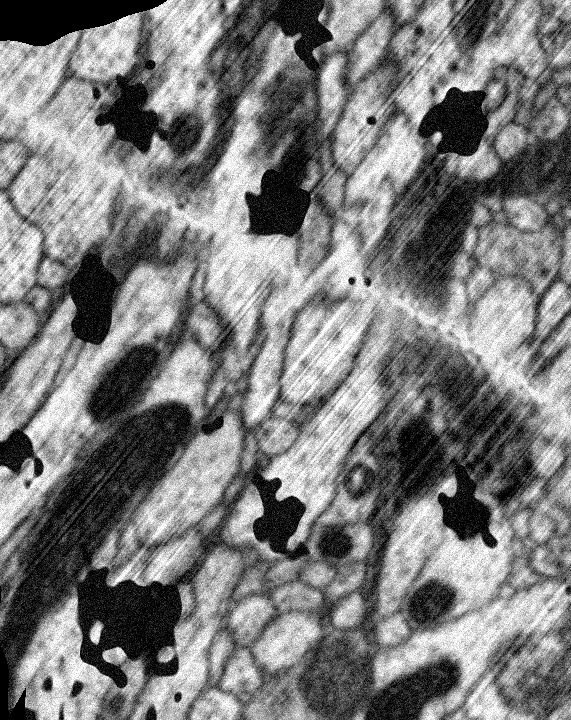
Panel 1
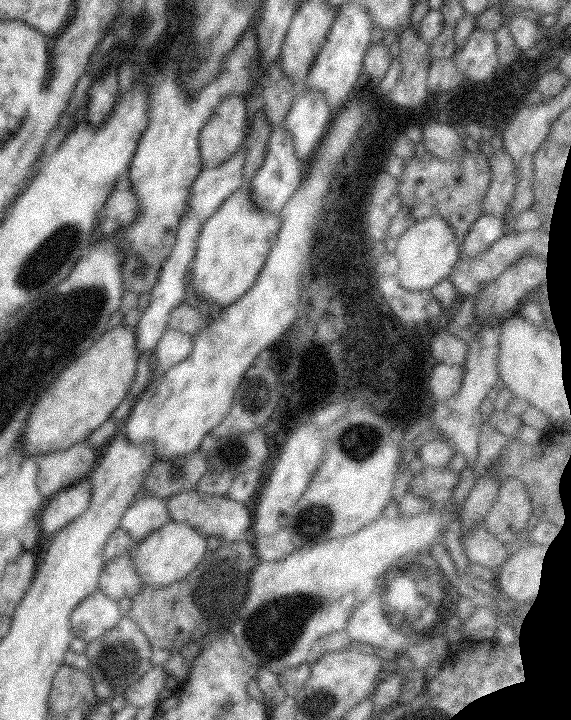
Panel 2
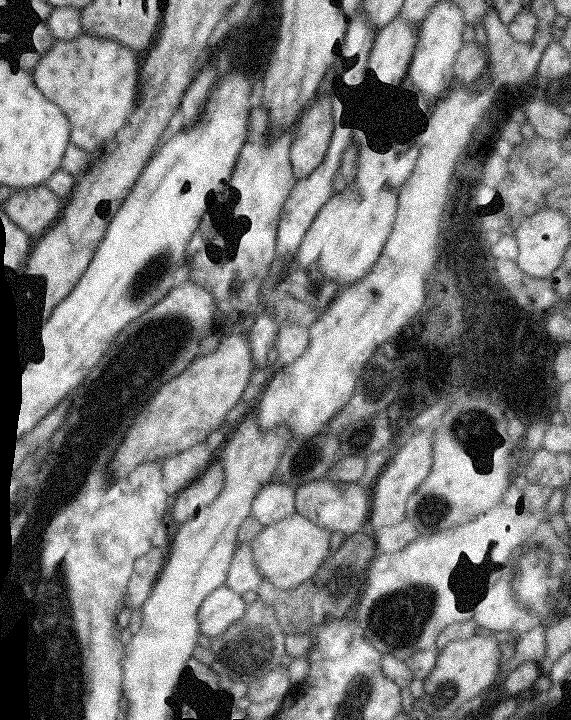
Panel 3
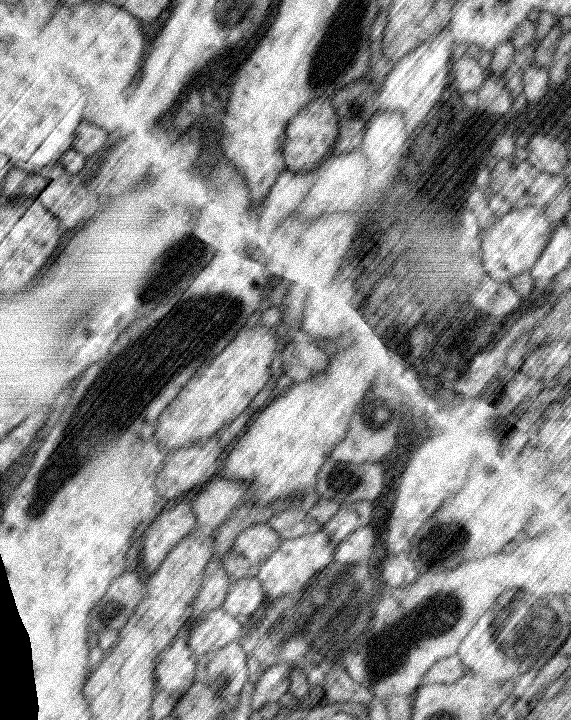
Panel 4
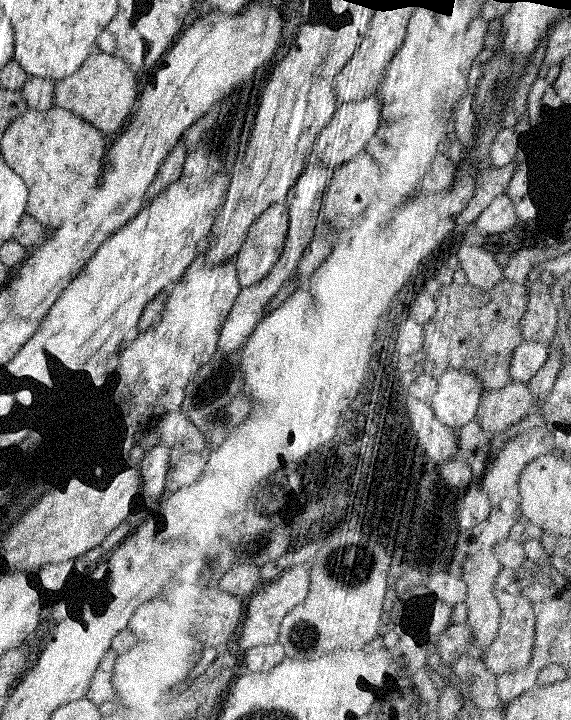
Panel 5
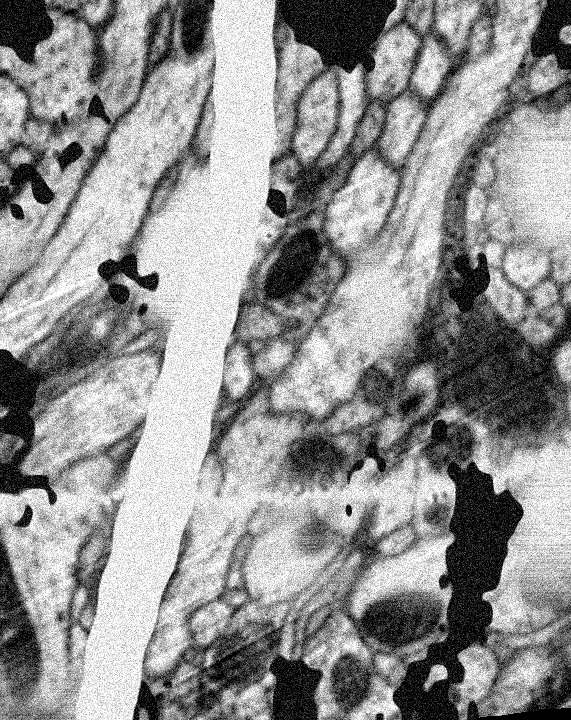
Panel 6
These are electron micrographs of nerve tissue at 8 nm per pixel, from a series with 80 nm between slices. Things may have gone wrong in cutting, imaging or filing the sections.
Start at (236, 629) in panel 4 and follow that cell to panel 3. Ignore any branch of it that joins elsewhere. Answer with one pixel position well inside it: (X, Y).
(223, 607)

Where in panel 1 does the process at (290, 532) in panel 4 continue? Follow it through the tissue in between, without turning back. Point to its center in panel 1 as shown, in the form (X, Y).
(294, 596)

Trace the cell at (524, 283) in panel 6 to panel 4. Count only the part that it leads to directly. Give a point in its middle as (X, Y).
(514, 245)

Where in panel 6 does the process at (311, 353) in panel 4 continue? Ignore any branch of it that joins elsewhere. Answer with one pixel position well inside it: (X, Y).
(269, 363)

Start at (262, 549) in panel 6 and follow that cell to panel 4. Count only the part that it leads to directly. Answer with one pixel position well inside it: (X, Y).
(297, 560)

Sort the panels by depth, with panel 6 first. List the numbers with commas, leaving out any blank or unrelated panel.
6, 5, 3, 2, 1, 4

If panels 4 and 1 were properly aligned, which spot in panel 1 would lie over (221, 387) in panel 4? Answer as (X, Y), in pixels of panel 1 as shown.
(203, 467)

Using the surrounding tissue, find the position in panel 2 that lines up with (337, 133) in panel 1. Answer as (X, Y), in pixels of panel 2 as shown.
(294, 31)

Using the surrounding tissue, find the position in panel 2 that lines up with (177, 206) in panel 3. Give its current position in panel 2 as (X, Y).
(79, 189)

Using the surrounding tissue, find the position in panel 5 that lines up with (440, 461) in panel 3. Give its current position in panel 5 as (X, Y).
(328, 589)

